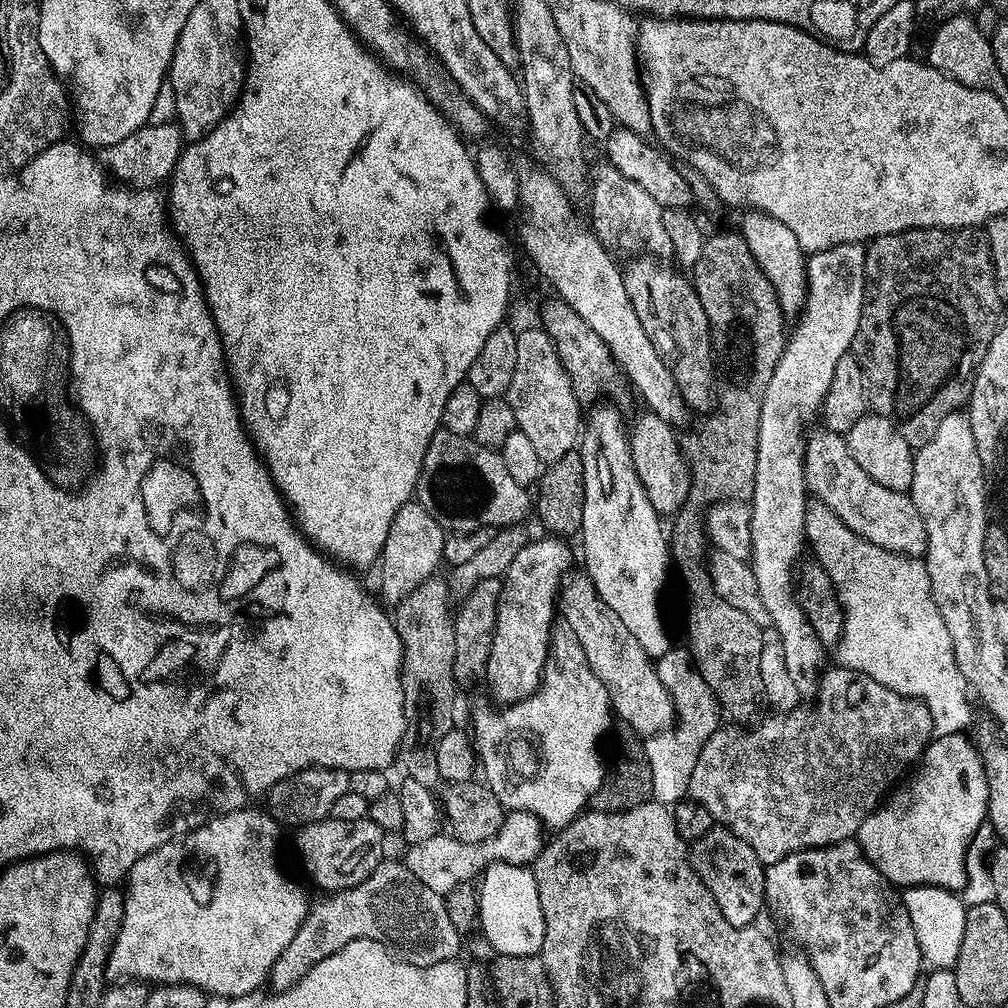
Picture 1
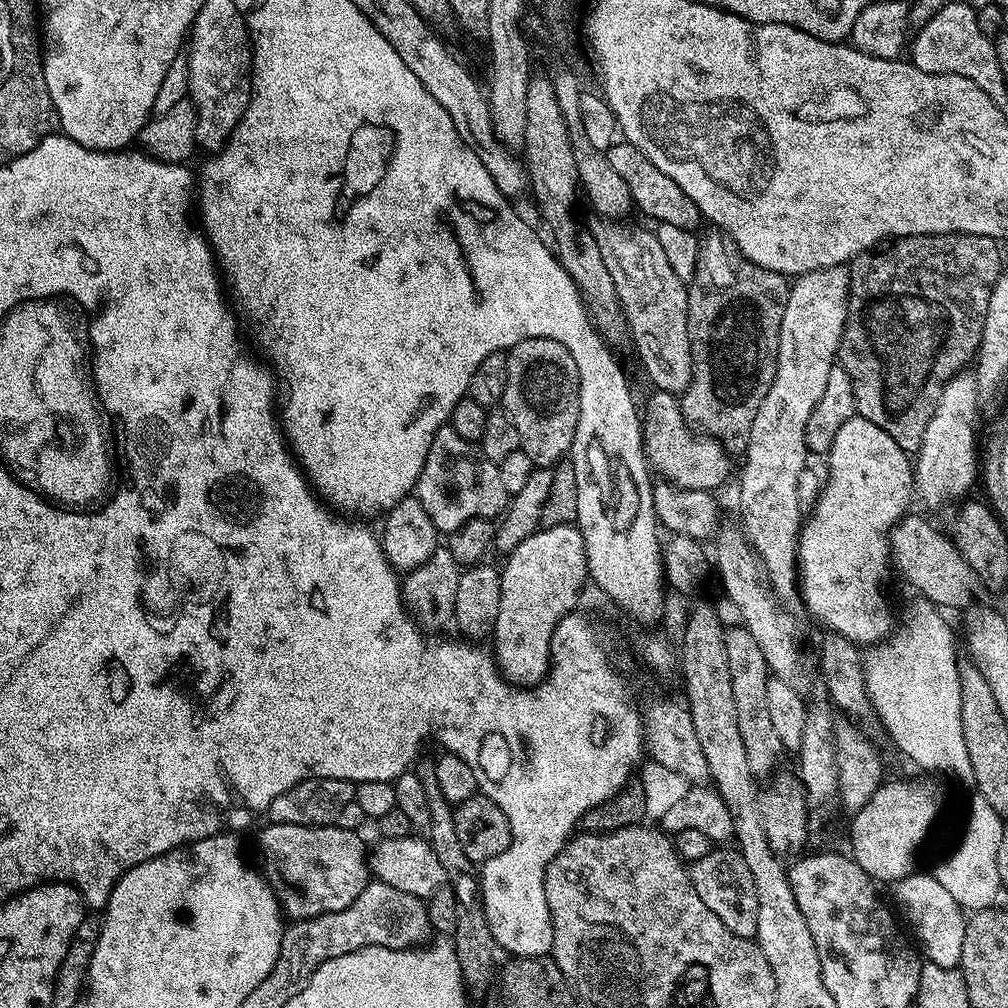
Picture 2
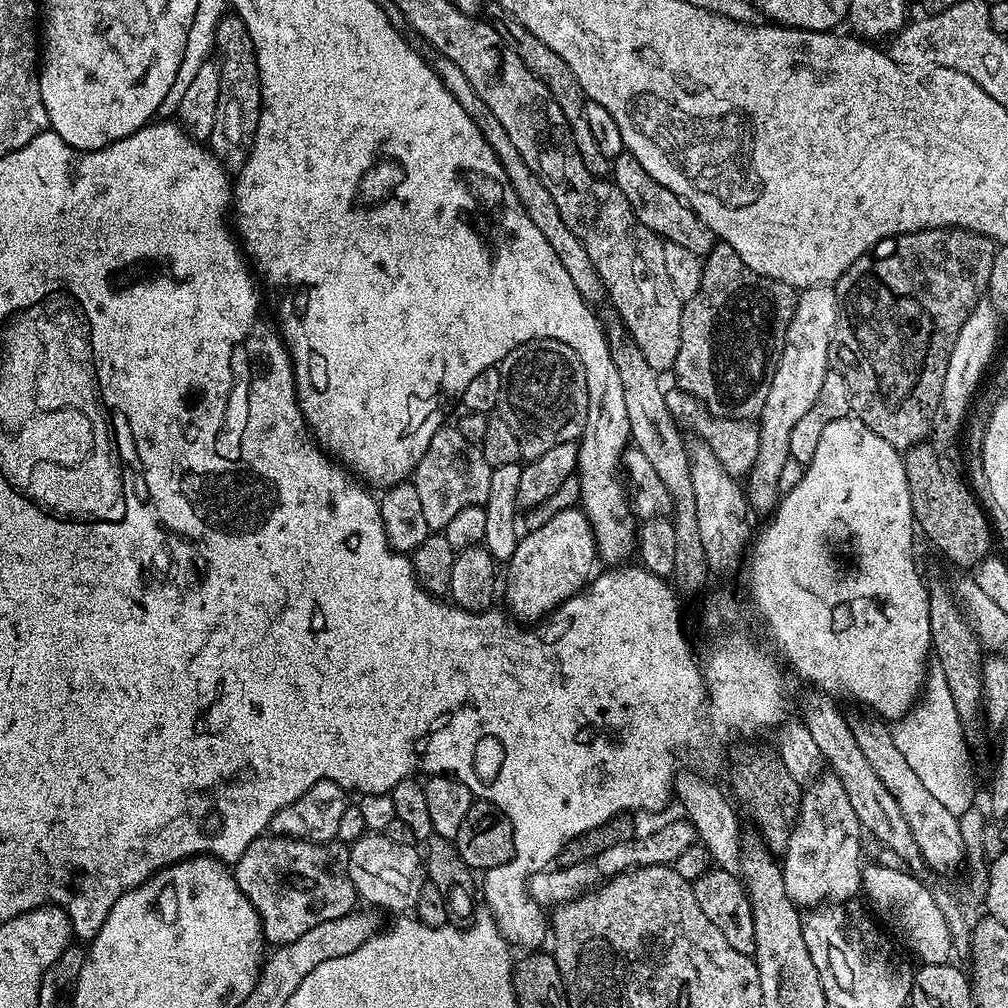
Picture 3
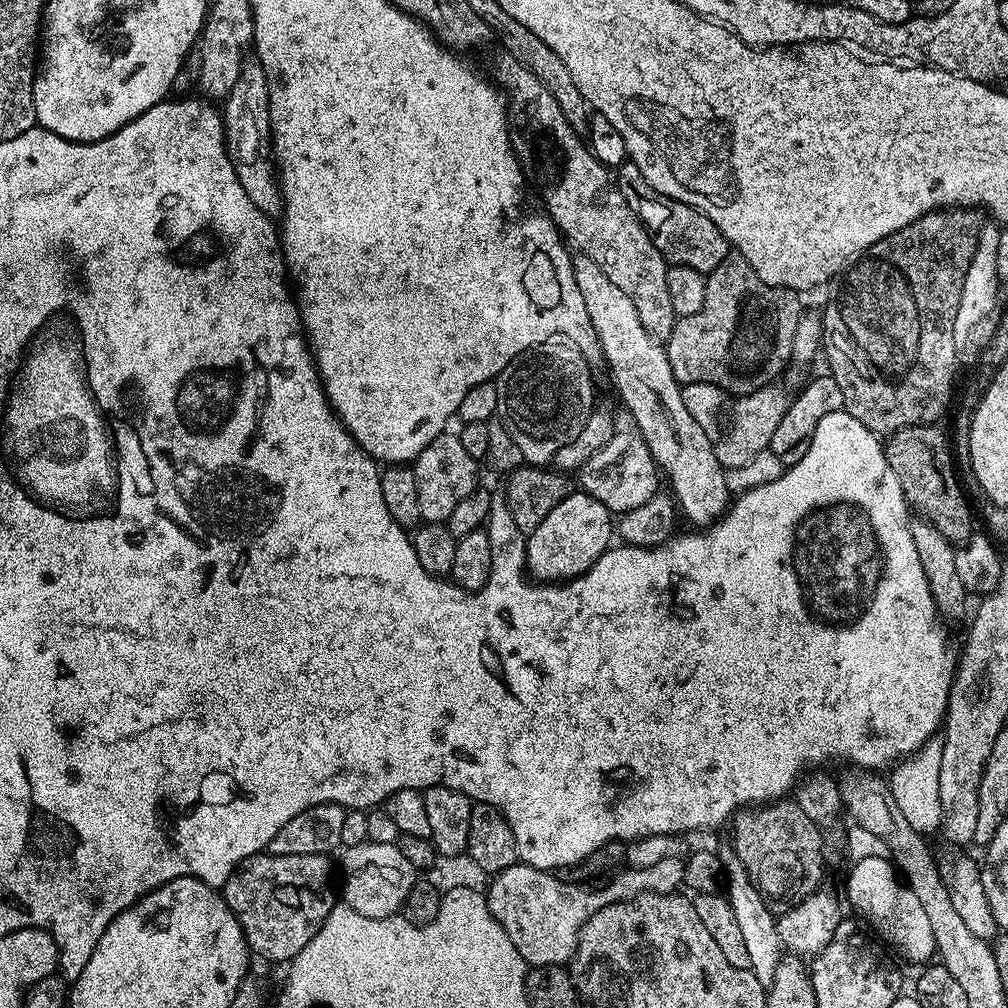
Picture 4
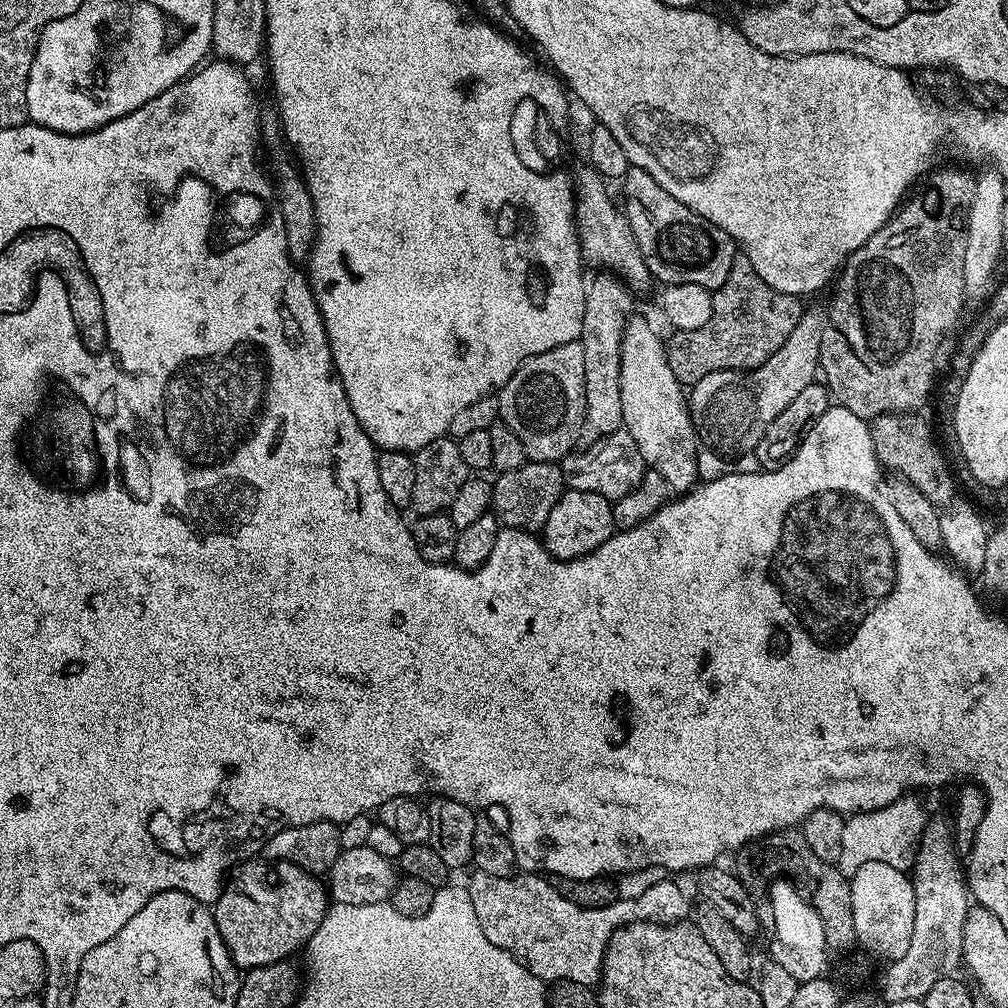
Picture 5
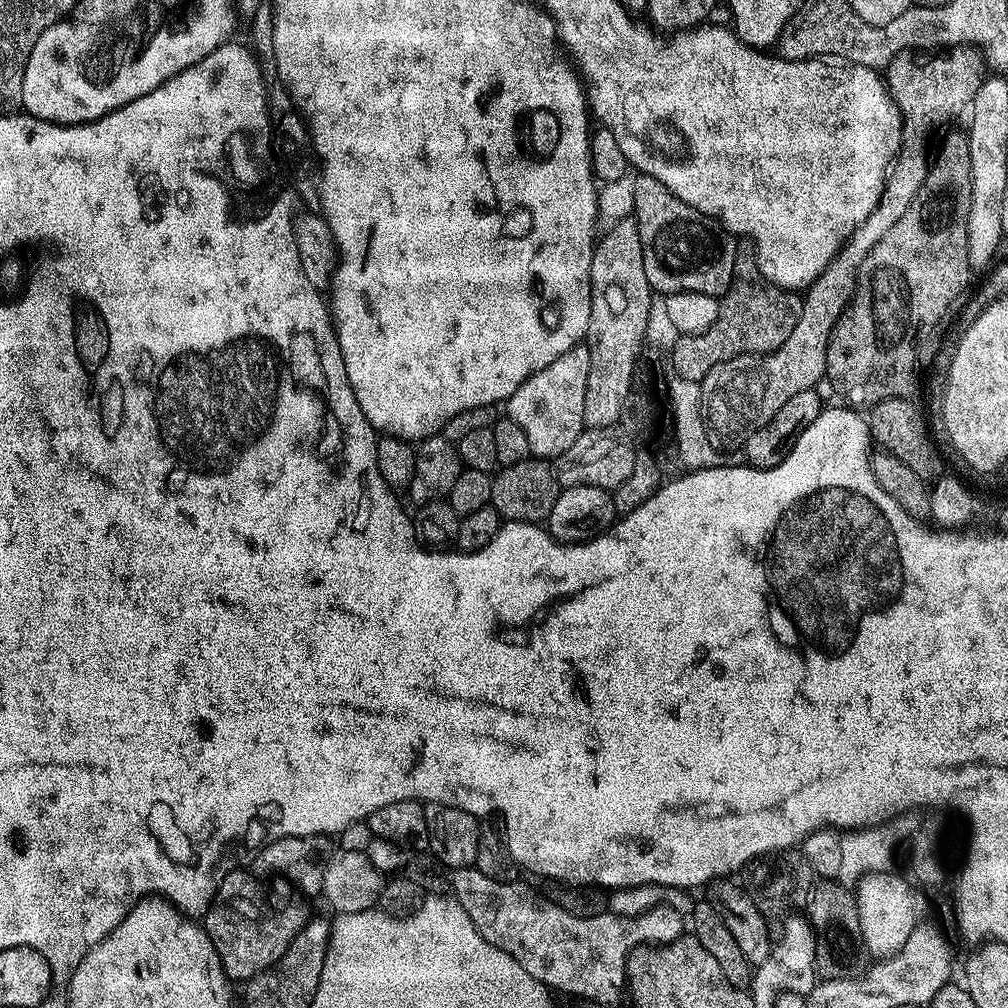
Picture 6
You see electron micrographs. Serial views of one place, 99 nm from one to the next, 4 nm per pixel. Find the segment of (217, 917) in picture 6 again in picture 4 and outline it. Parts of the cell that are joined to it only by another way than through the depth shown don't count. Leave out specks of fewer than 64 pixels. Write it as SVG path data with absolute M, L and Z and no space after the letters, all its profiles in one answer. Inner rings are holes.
M265 850L246 858L232 871L222 895L242 926L249 953L291 962L318 934L338 900L337 889L332 889L330 861L328 856L318 854L274 856Z

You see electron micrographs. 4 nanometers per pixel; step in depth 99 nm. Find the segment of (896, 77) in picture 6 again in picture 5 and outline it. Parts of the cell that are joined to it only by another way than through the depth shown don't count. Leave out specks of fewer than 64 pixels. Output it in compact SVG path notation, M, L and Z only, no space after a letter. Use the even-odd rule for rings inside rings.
M805 311L790 338L762 366L751 370L718 370L695 384L690 392L690 415L699 439L709 449L729 458L755 450L766 426L817 379L824 321L821 313L819 316Z

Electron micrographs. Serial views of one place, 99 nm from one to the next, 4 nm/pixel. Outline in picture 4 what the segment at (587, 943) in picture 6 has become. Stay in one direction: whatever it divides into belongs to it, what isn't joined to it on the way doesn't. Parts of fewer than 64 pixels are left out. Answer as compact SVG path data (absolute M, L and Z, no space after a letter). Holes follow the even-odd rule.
M679 859L656 860L645 868L624 871L617 871L609 884L591 888L591 883L573 882L567 878L559 880L556 877L559 875L551 871L517 862L491 877L486 889L488 908L506 930L510 942L514 942L518 954L522 954L525 965L564 960L572 952L582 926L598 910L620 900L631 900L639 892L672 894L684 883L684 870Z

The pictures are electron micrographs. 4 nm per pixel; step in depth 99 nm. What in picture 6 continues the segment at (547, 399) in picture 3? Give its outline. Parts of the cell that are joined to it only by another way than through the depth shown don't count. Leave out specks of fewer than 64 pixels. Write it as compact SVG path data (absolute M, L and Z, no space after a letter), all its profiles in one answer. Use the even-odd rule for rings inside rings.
M581 342L566 350L566 354L556 358L550 366L534 373L526 382L522 382L522 386L518 386L518 390L514 390L514 394L506 401L507 419L522 426L526 439L530 442L533 457L554 458L562 454L562 450L570 450L570 446L574 446L574 442L578 442L580 435L585 432L582 406L586 406L586 377L589 374L590 350L587 343Z

